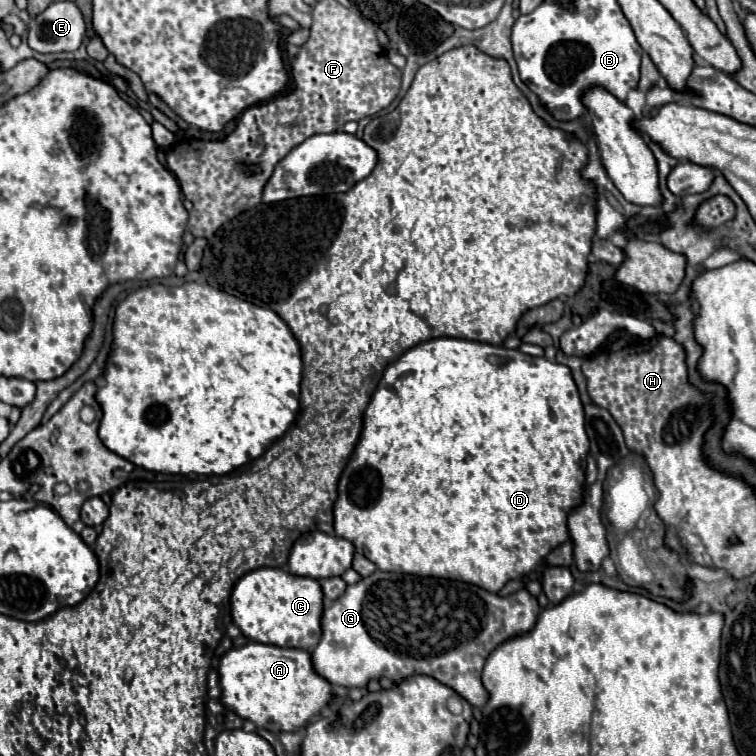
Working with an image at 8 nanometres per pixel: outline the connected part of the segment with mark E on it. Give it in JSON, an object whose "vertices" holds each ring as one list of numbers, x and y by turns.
{"vertices":[[53,1,43,13,29,21,27,45,37,53,59,53,79,49,85,21,75,3]]}

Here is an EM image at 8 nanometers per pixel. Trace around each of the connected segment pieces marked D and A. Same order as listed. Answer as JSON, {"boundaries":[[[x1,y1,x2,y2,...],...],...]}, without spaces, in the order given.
{"boundaries":[[[451,337,431,339,393,361,385,369,383,379,371,397,363,417,361,437,339,479,339,497,335,501,335,535,349,539,355,551,373,561,381,571,457,579,497,593,507,581,535,571,549,551,569,541,567,517,577,505,583,503,587,451,589,437,585,433,585,411,567,365,549,361,545,357,525,355,519,349,505,349,479,341]],[[251,641,227,651,219,659,217,673,223,707,271,733,299,731,311,715,319,715,331,701,331,685,313,671,311,655,303,649,283,649]]]}

